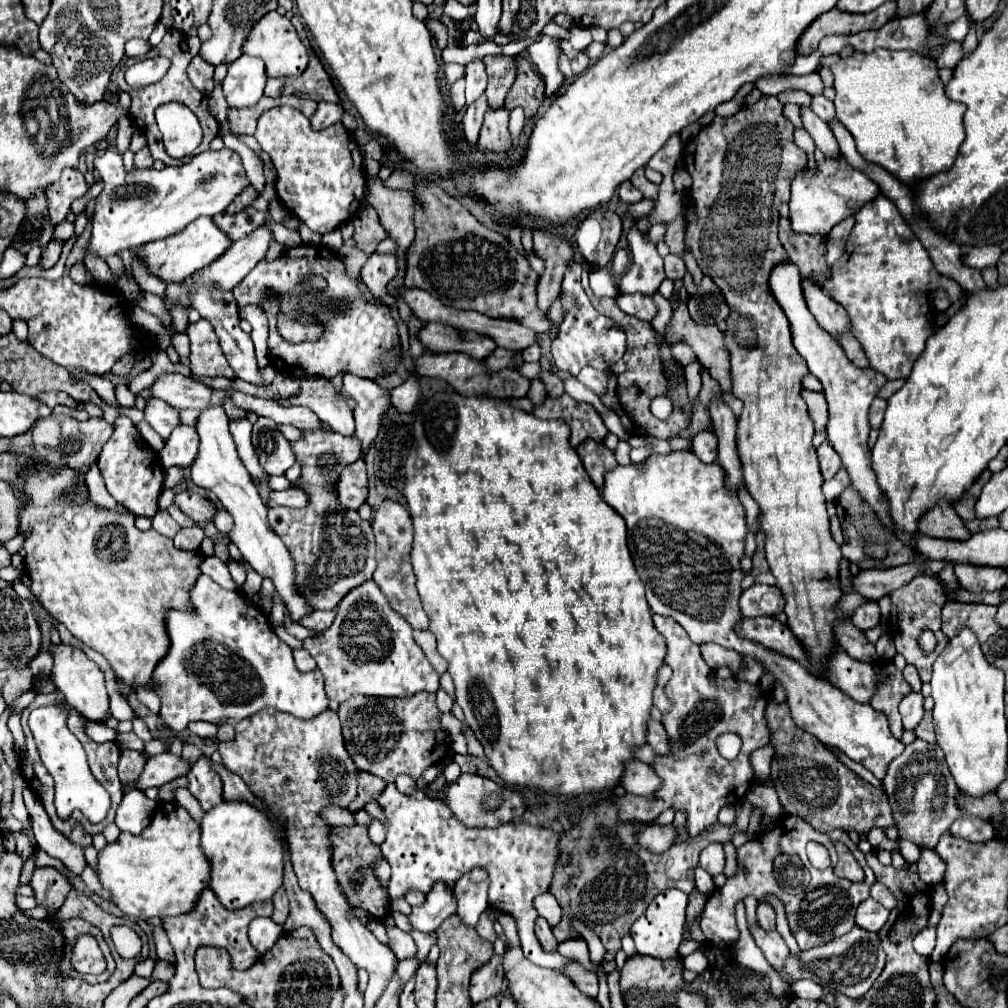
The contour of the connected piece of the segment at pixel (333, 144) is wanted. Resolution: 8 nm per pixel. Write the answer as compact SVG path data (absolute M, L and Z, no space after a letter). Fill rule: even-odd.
M281 105L261 113L255 139L277 169L277 197L309 229L329 233L349 221L361 207L365 199L363 155L353 135L341 123L315 133L299 109Z

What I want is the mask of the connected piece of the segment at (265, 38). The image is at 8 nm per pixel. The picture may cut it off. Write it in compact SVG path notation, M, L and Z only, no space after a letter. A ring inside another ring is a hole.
M277 11L267 13L267 17L263 17L259 25L255 25L255 29L251 31L251 37L247 37L247 45L243 47L243 53L261 57L267 65L269 77L297 77L307 69L307 63L309 63L309 53L301 43L295 27L285 15L279 15Z

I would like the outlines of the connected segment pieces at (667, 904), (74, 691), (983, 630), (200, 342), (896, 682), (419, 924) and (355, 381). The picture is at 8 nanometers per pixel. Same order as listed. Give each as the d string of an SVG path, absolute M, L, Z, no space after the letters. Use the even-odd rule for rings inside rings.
M665 889L651 901L647 911L633 923L631 927L631 937L637 945L637 953L649 955L661 961L667 959L677 959L679 957L679 945L683 941L683 917L685 917L685 907L687 907L687 895L679 889Z
M51 645L47 651L53 653L55 657L51 679L55 681L57 689L63 693L67 705L93 723L105 723L111 715L111 709L109 709L109 693L105 689L103 671L81 649L73 649L69 645Z
M949 601L943 607L943 633L953 639L963 627L969 627L979 643L985 643L999 627L995 627L995 607Z
M199 319L187 327L187 335L191 341L191 373L193 375L207 375L207 377L227 377L235 379L235 371L227 363L215 329L207 319Z
M879 663L875 665L879 675L881 675L881 683L879 683L879 689L875 693L875 697L871 699L871 707L885 713L887 721L889 721L889 727L891 727L891 733L901 739L901 733L903 733L903 725L901 725L901 715L897 711L897 705L901 703L901 699L911 693L911 687L905 683L902 671L897 669L893 664L885 665L881 669Z
M439 881L433 885L427 893L427 899L423 905L413 907L413 913L409 917L413 929L417 931L435 931L449 915L457 911L457 901L453 895L453 887Z
M351 373L345 375L343 391L345 395L357 401L353 437L359 439L361 457L363 457L369 451L369 445L373 443L373 439L377 437L383 413L387 411L387 405L389 405L389 391L379 389L379 385L375 385L373 381Z

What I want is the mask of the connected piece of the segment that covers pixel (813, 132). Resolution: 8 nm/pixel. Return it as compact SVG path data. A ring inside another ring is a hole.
M801 105L801 119L803 119L803 127L809 131L809 135L815 141L815 145L827 157L837 157L839 155L839 143L835 141L835 135L827 127L827 123L821 121L819 117L815 117L811 107L807 107L807 105Z

